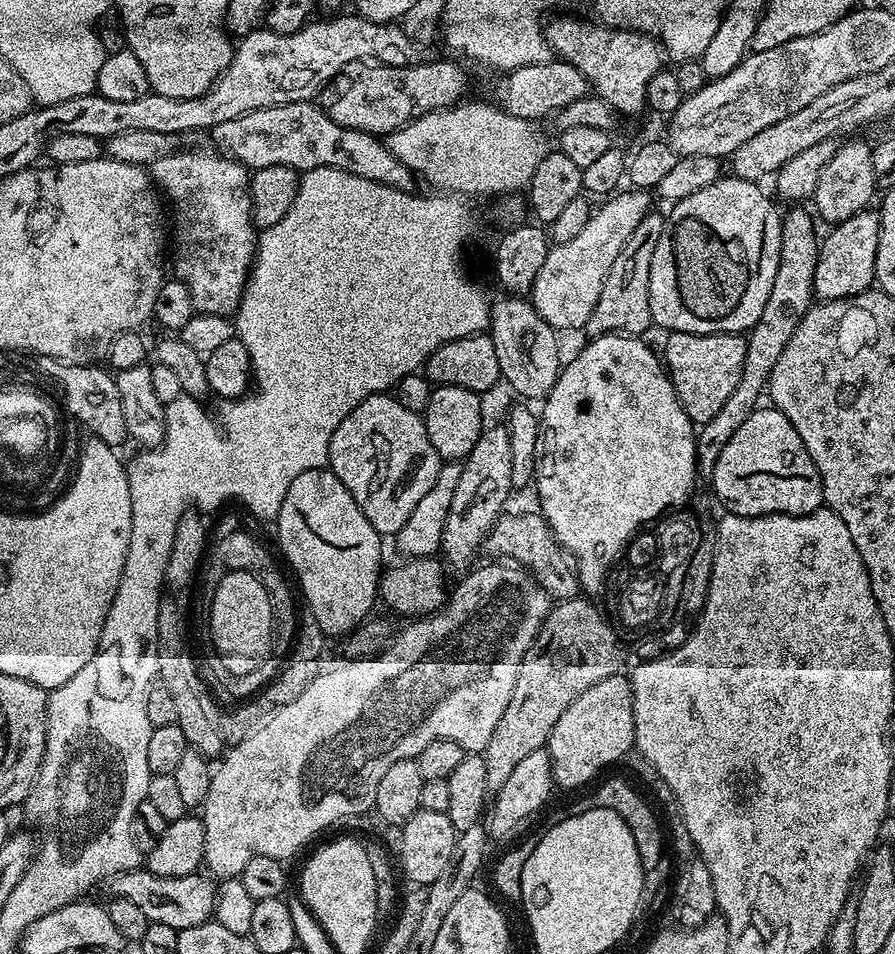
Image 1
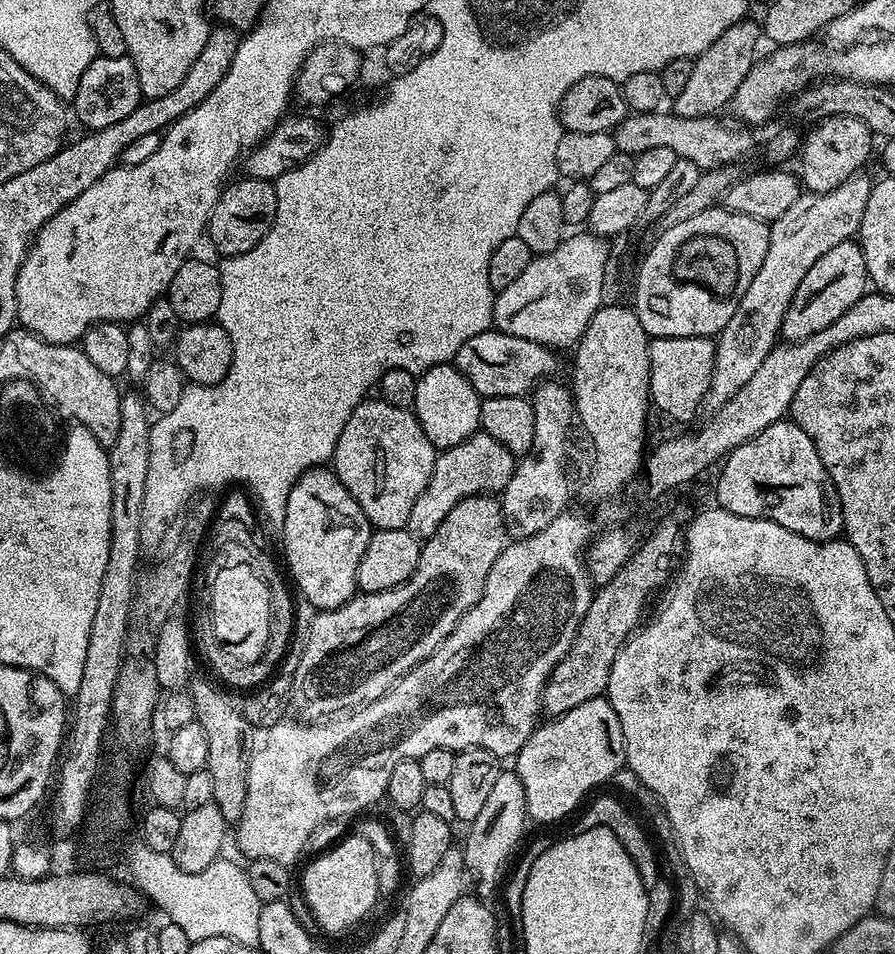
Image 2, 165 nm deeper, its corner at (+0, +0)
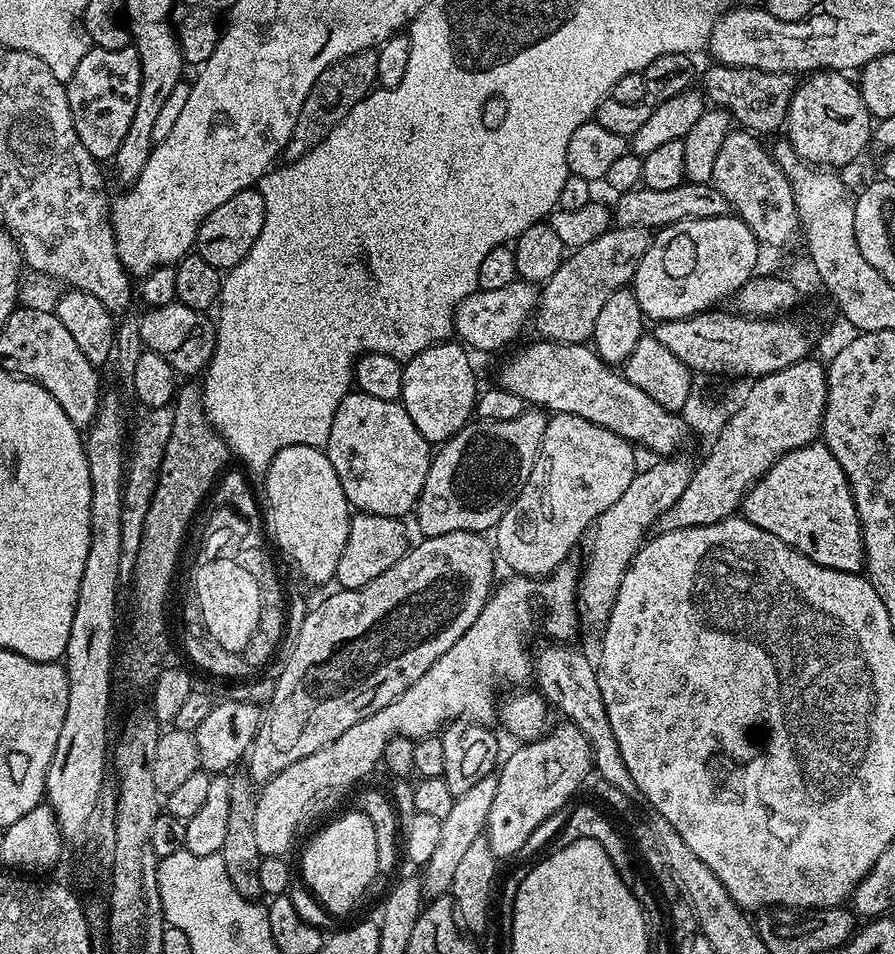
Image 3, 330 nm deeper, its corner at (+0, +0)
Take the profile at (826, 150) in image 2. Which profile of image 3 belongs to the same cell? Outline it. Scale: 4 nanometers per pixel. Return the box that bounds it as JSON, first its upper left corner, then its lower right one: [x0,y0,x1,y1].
[786,70,874,170]

